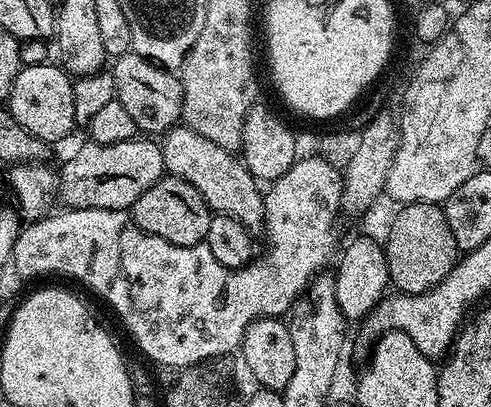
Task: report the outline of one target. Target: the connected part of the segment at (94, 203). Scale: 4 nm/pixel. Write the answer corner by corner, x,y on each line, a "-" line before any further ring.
137,138
113,144
87,142
58,168
58,200
65,209
101,208
128,210
154,182
166,175
162,150
152,138

